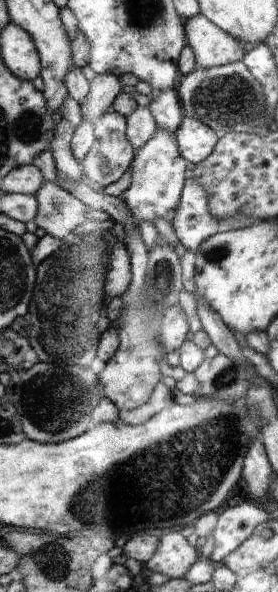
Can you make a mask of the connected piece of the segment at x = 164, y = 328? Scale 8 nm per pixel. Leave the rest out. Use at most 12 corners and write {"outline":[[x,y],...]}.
{"outline":[[171,305],[161,321],[165,352],[186,341],[188,317],[181,305]]}

